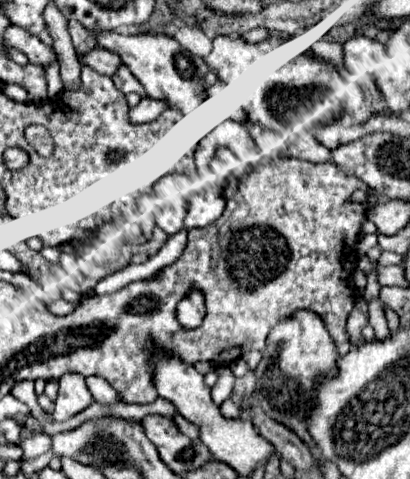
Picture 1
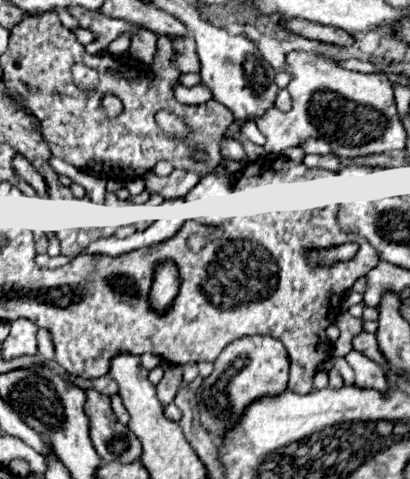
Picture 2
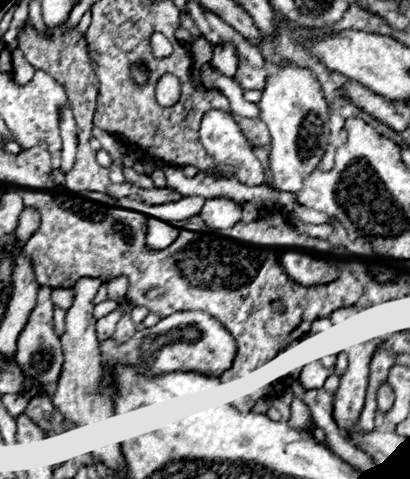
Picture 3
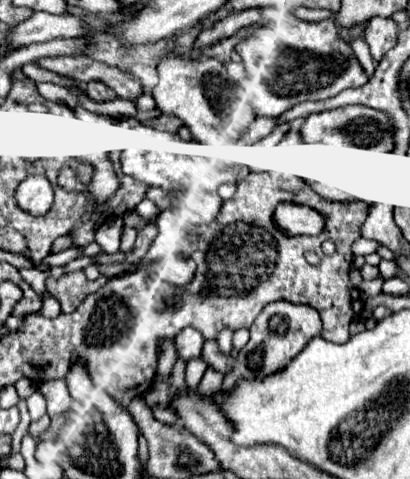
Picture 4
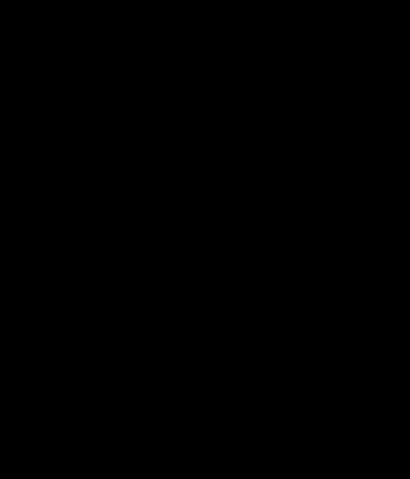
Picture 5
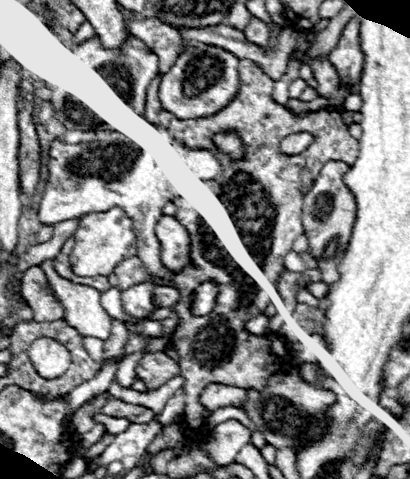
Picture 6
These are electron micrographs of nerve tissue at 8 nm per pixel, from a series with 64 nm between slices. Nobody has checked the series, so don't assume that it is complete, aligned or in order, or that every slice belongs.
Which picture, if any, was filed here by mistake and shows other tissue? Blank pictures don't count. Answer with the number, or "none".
none

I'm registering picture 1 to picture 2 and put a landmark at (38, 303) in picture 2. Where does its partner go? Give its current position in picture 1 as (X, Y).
(76, 346)

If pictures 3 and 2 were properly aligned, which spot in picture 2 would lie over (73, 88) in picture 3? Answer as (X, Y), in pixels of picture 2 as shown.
(25, 142)

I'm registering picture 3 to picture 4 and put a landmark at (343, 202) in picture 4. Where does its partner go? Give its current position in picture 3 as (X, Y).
(344, 274)

